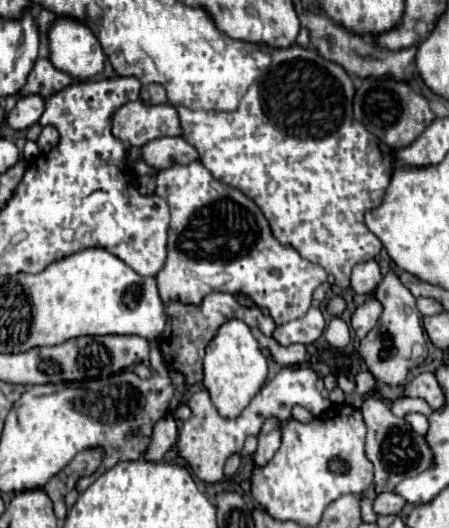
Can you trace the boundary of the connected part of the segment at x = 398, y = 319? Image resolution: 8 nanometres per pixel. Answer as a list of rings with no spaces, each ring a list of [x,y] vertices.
[[[389,272],[381,280],[381,284],[375,288],[375,298],[383,306],[381,318],[379,318],[377,326],[359,342],[353,356],[361,358],[367,366],[367,370],[373,374],[373,378],[379,380],[381,384],[387,384],[391,388],[403,386],[409,370],[423,364],[423,360],[427,356],[427,344],[425,344],[425,336],[423,336],[421,318],[419,318],[419,312],[415,306],[415,298],[399,282],[399,278],[393,272]]]

